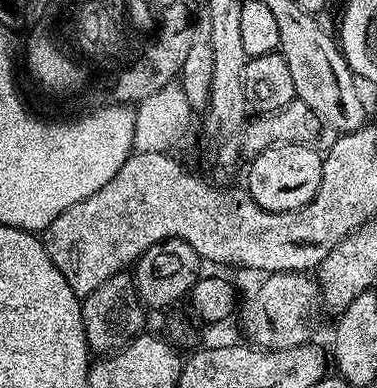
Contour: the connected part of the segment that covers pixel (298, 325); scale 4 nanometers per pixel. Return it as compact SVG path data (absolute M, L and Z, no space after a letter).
M274 272L266 275L257 293L245 304L245 332L259 349L298 347L310 343L313 307L319 304L319 284L303 272Z

